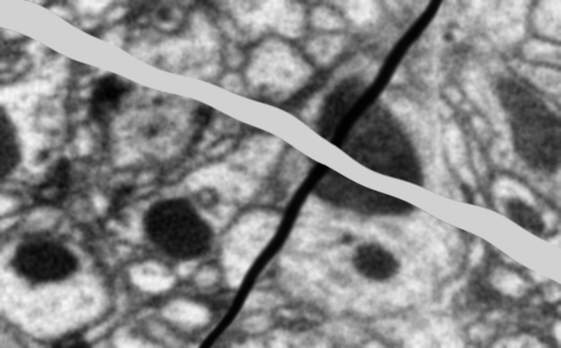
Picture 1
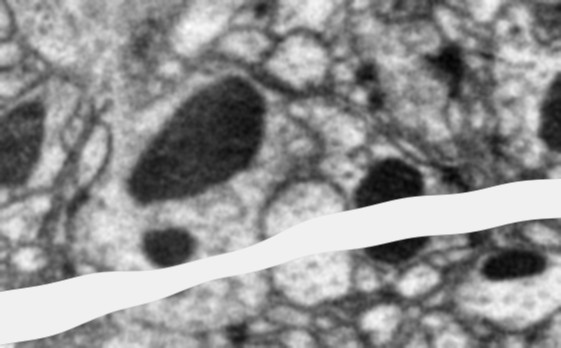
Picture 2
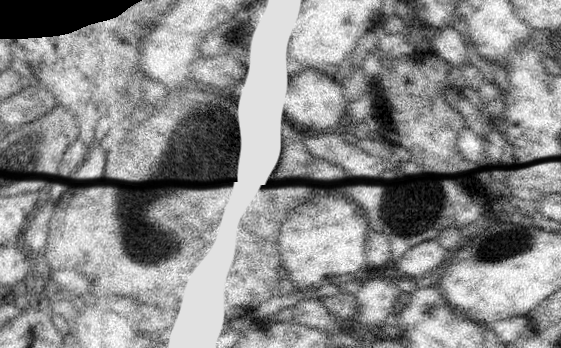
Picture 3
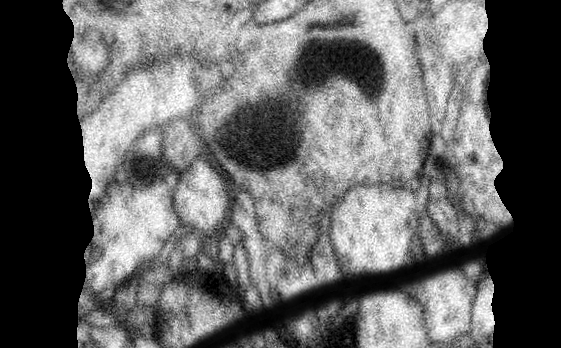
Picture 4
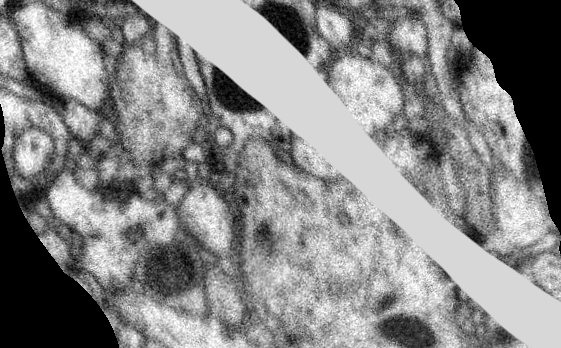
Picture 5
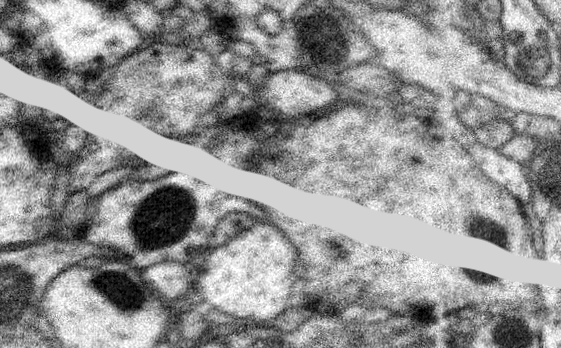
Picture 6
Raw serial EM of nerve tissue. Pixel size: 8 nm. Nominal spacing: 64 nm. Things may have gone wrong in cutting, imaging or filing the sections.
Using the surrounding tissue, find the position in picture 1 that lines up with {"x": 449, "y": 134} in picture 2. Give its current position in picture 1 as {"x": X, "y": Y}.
{"x": 116, "y": 165}

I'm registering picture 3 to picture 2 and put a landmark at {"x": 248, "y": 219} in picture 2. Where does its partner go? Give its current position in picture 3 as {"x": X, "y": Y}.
{"x": 261, "y": 229}

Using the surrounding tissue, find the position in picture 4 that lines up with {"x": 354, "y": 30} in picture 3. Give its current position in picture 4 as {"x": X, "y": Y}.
{"x": 133, "y": 257}

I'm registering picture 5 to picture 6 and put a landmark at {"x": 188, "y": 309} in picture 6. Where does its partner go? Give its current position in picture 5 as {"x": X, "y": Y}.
{"x": 365, "y": 38}

